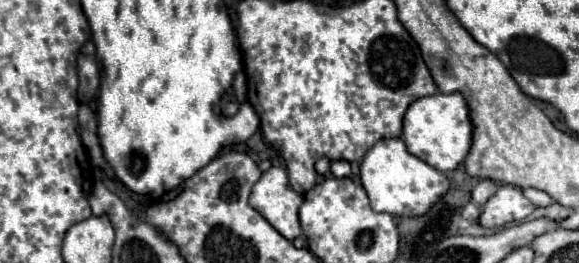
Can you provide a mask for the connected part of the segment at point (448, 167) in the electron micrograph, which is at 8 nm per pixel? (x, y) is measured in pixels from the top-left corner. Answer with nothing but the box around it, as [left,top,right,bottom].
[402,93,472,173]

